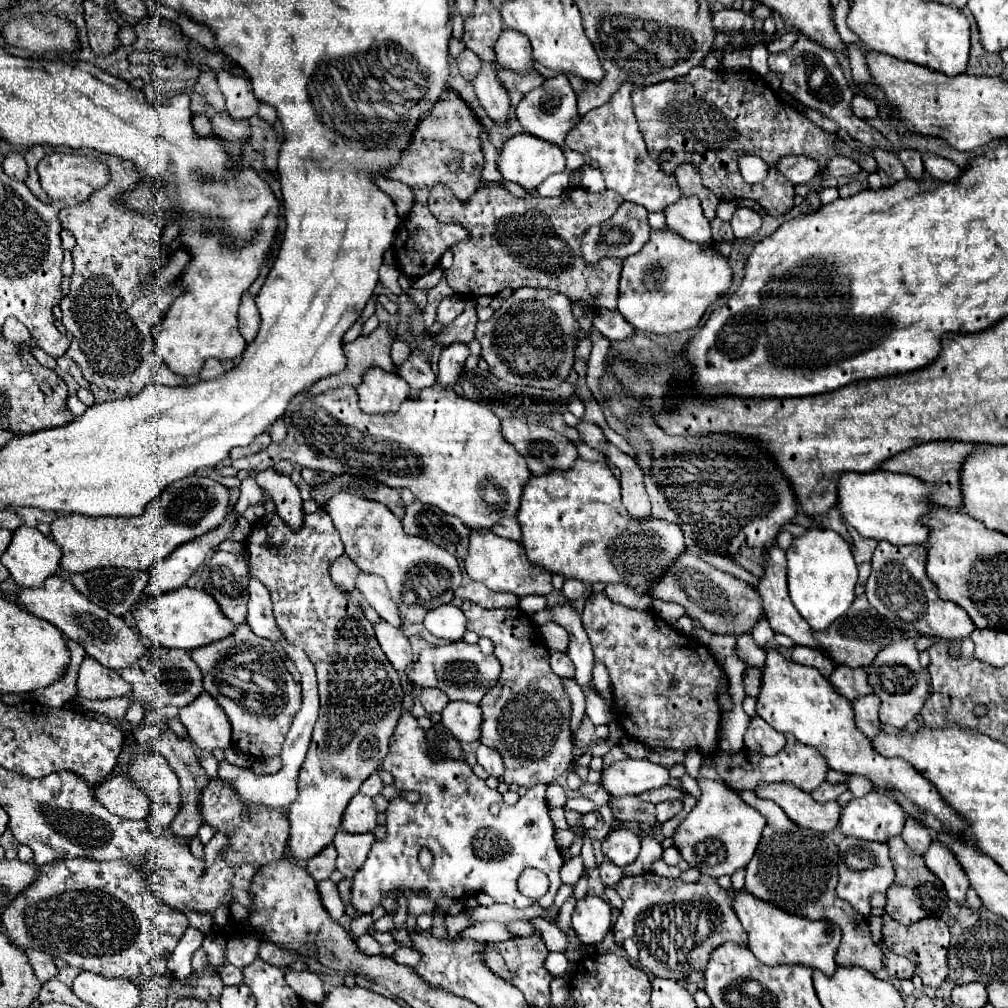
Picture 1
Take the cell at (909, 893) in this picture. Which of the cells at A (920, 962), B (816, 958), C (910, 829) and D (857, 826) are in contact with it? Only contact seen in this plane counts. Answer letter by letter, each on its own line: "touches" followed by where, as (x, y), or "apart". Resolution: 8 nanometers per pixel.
A: touches (910, 923)
B: apart
C: touches (910, 849)
D: touches (893, 837)

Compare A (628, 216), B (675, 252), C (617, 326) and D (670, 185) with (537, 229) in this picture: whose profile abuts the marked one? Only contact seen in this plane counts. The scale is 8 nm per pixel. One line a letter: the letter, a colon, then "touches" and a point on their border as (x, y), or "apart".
A: touches (591, 227)
B: touches (618, 283)
C: touches (606, 308)
D: touches (617, 193)

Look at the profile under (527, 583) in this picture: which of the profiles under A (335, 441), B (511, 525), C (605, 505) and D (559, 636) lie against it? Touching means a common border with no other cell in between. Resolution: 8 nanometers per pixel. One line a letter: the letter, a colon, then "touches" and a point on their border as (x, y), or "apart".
A: touches (481, 531)
B: touches (505, 537)
C: touches (533, 563)
D: apart

